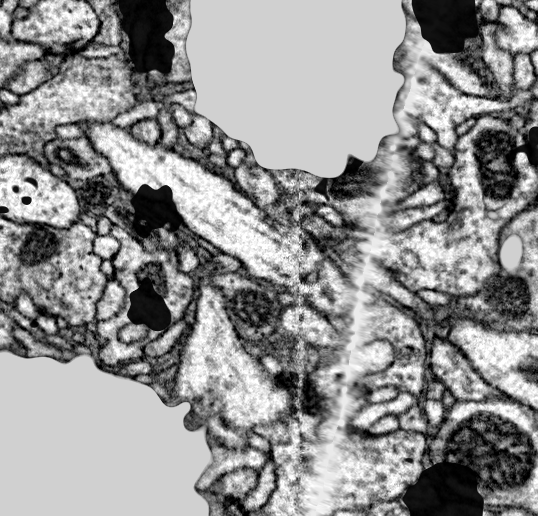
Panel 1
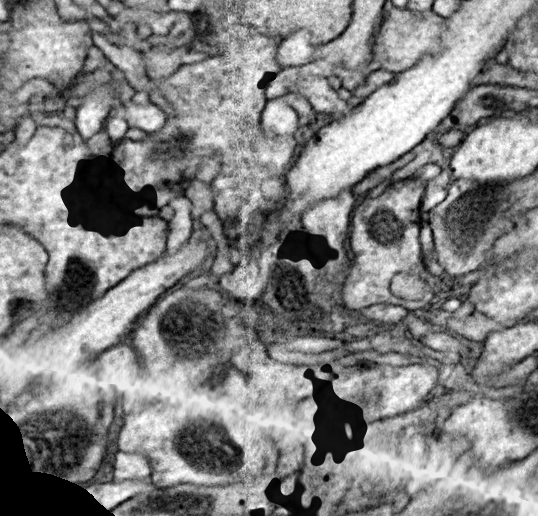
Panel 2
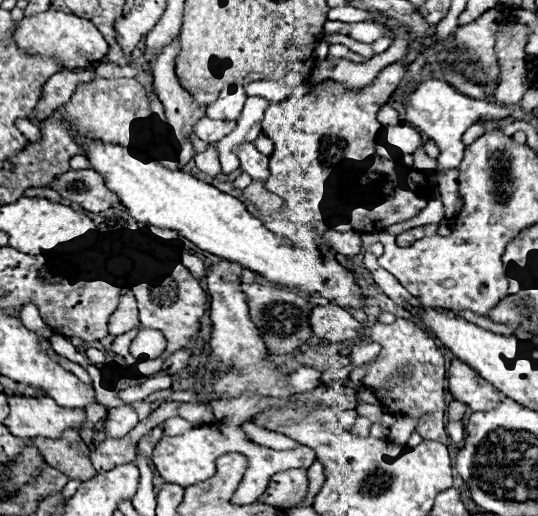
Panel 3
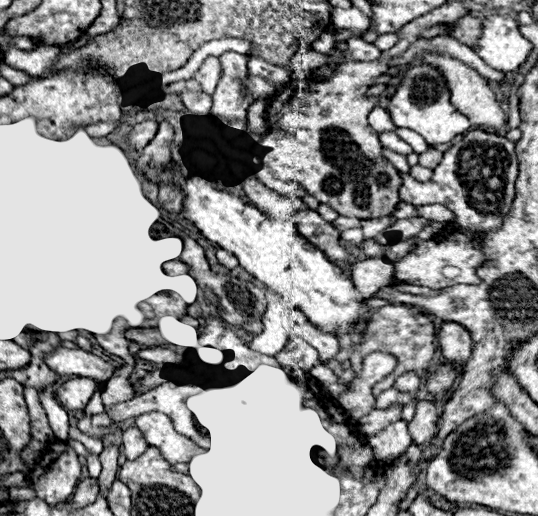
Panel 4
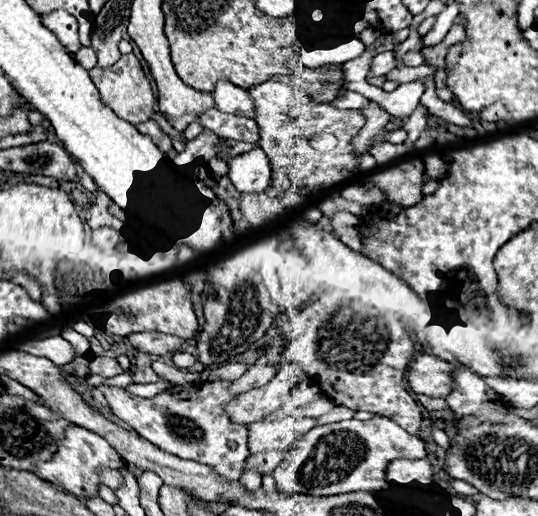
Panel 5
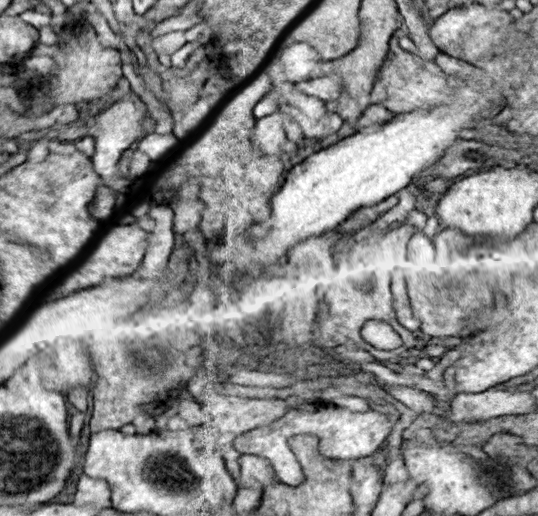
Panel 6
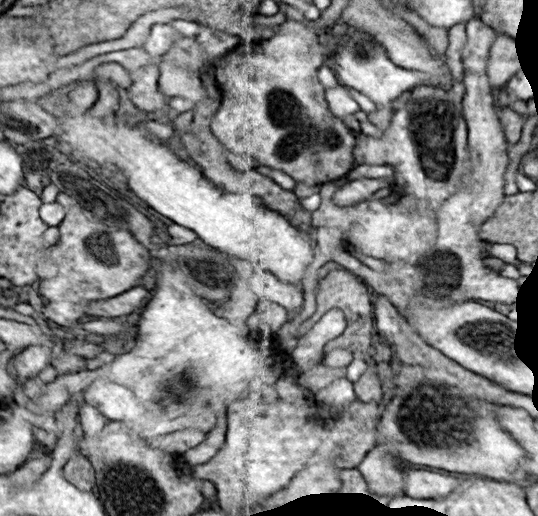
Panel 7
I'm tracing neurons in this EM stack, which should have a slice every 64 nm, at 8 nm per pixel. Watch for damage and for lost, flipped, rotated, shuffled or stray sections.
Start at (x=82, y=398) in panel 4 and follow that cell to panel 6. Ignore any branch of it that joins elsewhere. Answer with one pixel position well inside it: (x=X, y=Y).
(x=418, y=401)

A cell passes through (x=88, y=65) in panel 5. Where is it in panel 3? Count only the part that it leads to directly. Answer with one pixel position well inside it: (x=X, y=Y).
(x=58, y=90)

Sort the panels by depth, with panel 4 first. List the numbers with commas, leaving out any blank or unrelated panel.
4, 7, 1, 3, 6, 2, 5

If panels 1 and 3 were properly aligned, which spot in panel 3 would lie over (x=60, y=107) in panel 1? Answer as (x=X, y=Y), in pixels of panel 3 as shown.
(x=76, y=137)

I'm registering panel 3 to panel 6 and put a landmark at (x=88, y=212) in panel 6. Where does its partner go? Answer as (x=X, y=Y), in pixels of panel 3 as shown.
(x=463, y=205)

